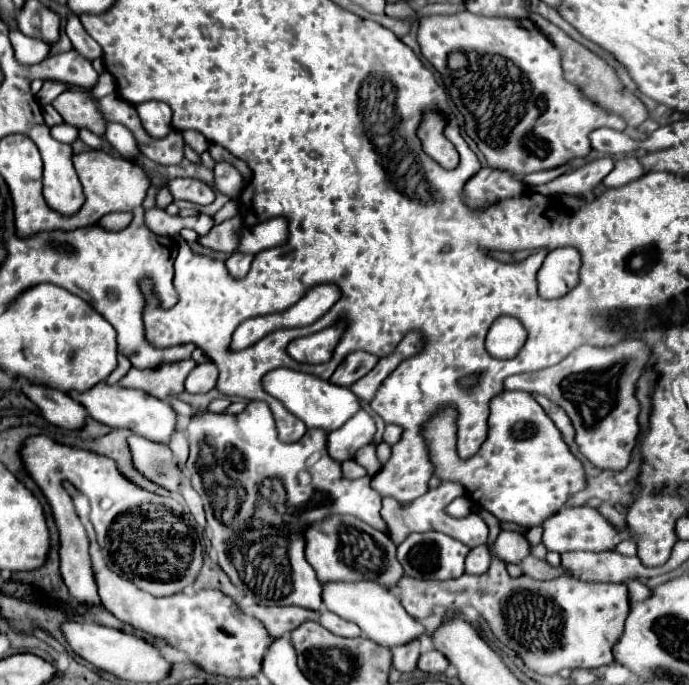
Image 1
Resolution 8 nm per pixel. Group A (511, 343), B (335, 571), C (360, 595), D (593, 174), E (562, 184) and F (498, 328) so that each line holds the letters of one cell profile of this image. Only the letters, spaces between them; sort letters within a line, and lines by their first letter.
A F
B
C
D E

